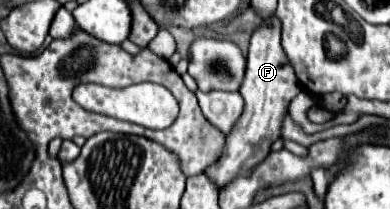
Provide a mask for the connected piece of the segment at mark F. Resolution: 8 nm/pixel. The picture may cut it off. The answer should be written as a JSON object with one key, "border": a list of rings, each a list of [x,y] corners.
{"border":[[[269,17],[261,23],[261,27],[251,37],[251,47],[247,55],[247,71],[241,85],[241,95],[245,99],[245,107],[229,135],[225,137],[225,147],[219,159],[205,169],[205,175],[213,181],[213,185],[221,191],[235,177],[245,177],[269,155],[271,143],[279,139],[283,117],[287,115],[287,107],[295,95],[303,91],[301,83],[295,79],[295,71],[281,47],[281,23],[277,17]]]}

